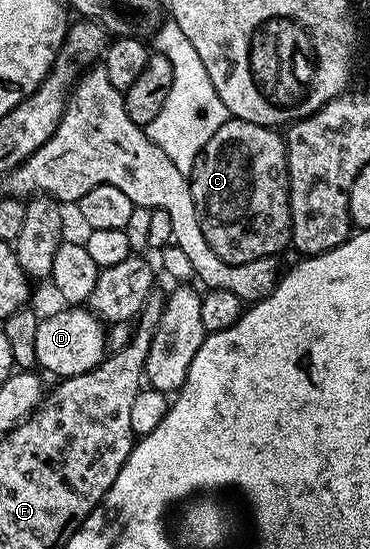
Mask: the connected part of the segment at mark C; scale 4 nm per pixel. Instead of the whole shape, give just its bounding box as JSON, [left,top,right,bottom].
[190,117,292,266]

